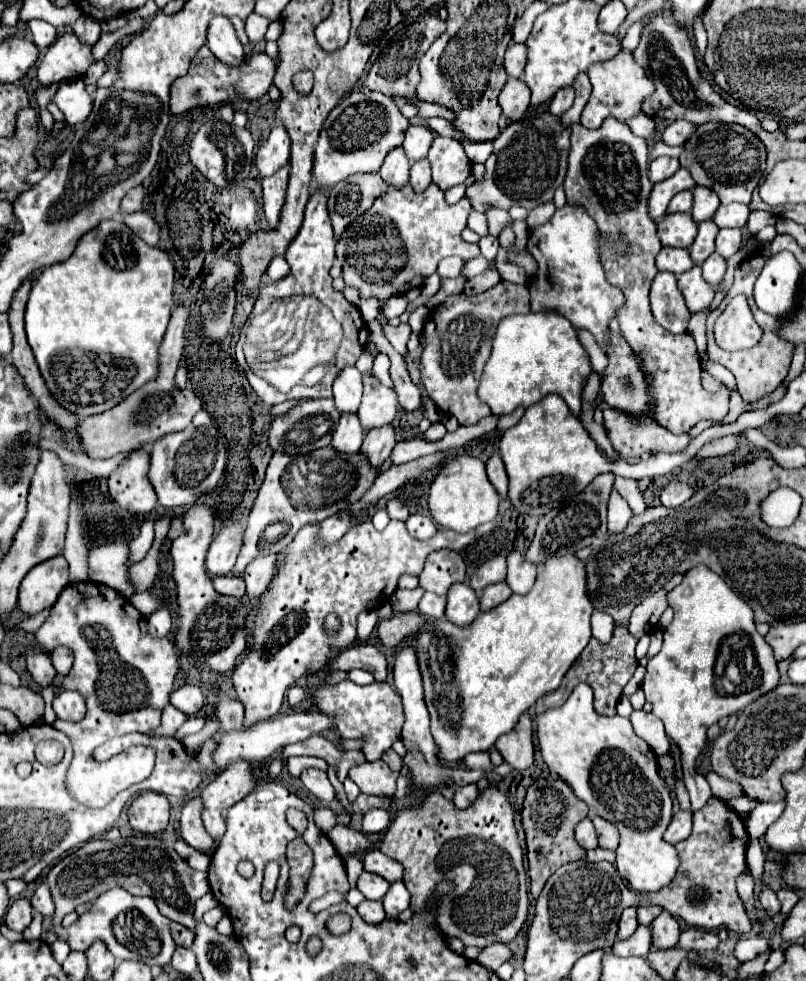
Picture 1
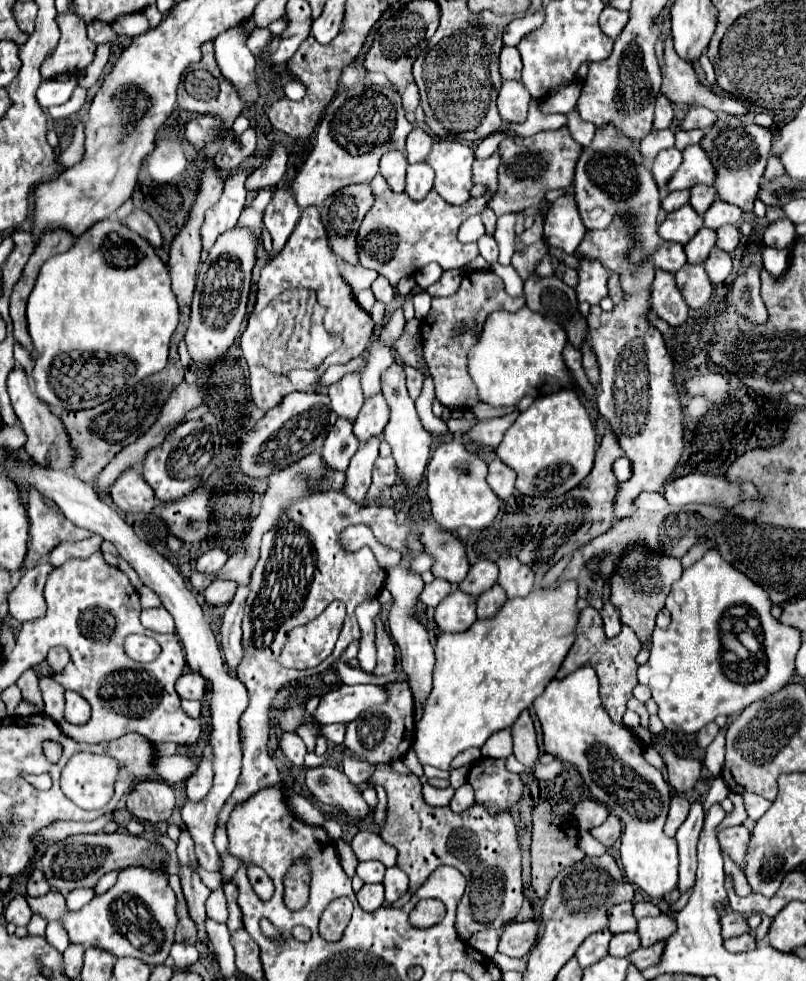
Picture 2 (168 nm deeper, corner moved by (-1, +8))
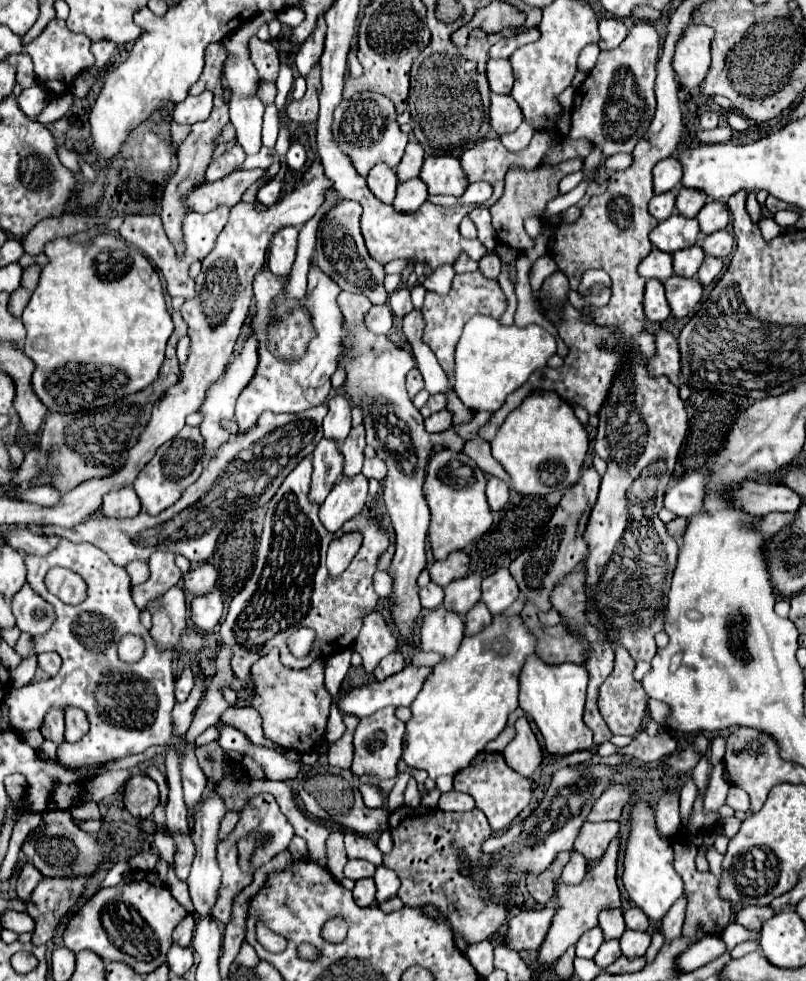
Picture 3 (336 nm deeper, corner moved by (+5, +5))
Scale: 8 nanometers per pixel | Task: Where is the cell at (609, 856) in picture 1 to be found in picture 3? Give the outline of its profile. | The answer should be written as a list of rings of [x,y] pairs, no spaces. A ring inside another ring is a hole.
[[[572,850],[572,860],[566,864],[560,878],[556,880],[556,888],[558,888],[558,884],[580,884],[584,874],[586,874],[586,868],[588,868],[586,858]]]

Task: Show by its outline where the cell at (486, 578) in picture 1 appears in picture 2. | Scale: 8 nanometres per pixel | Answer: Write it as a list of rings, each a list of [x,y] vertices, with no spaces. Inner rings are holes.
[[[482,559],[482,561],[478,561],[476,565],[470,567],[466,579],[458,587],[468,591],[470,595],[478,597],[486,589],[490,589],[496,581],[498,581],[498,565],[494,561]]]

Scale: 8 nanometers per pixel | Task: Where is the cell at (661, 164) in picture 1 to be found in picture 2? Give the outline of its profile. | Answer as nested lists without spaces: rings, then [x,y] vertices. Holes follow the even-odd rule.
[[[664,149],[656,155],[654,163],[652,163],[652,175],[658,183],[660,189],[664,189],[664,185],[668,183],[668,179],[672,177],[672,173],[680,167],[682,163],[682,153],[678,149]]]

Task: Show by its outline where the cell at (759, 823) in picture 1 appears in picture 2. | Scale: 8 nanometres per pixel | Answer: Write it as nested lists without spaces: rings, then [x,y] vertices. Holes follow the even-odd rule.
[[[744,793],[742,797],[744,797],[744,807],[746,807],[746,813],[748,813],[748,819],[752,819],[752,821],[758,821],[768,811],[768,807],[772,805],[772,801],[768,801],[760,795]]]

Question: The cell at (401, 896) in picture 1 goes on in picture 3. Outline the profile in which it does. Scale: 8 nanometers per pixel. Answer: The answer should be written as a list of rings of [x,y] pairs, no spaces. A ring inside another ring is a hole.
[[[378,866],[376,868],[374,884],[376,884],[376,902],[378,904],[394,898],[398,894],[398,888],[400,888],[398,876],[394,874],[394,870],[390,870],[386,866]]]

